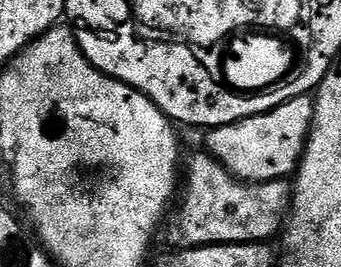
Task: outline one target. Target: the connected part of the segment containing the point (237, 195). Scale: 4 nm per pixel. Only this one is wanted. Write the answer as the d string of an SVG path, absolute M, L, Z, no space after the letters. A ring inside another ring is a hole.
M196 152L189 160L187 157L182 195L167 225L168 240L172 243L169 245L259 244L271 241L271 236L279 237L285 227L293 191L293 185L287 179L245 183L236 179L211 152Z

